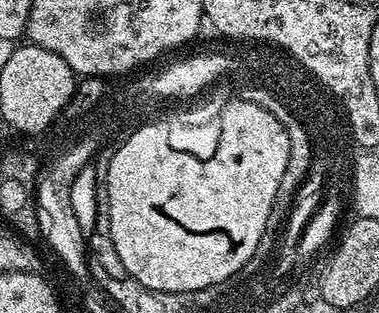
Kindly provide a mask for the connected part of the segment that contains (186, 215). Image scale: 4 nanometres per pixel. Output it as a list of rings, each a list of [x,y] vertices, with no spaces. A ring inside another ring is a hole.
[[[234,99],[224,108],[225,137],[221,137],[221,149],[217,149],[217,157],[213,157],[209,165],[197,165],[197,161],[189,161],[189,157],[181,157],[181,153],[172,153],[165,146],[165,137],[161,137],[161,133],[157,133],[157,129],[153,129],[148,123],[142,124],[141,129],[135,131],[133,129],[125,138],[130,137],[121,146],[113,149],[113,158],[110,160],[105,184],[107,194],[110,195],[109,233],[126,274],[139,283],[143,283],[143,287],[151,287],[159,292],[191,292],[199,288],[211,287],[212,284],[223,283],[227,278],[235,276],[245,264],[251,261],[256,248],[263,244],[263,238],[266,236],[267,215],[271,215],[271,203],[275,203],[275,191],[279,191],[283,171],[287,171],[287,155],[289,154],[287,131],[279,123],[279,119],[275,119],[275,115],[271,115],[263,107],[250,101]]]

